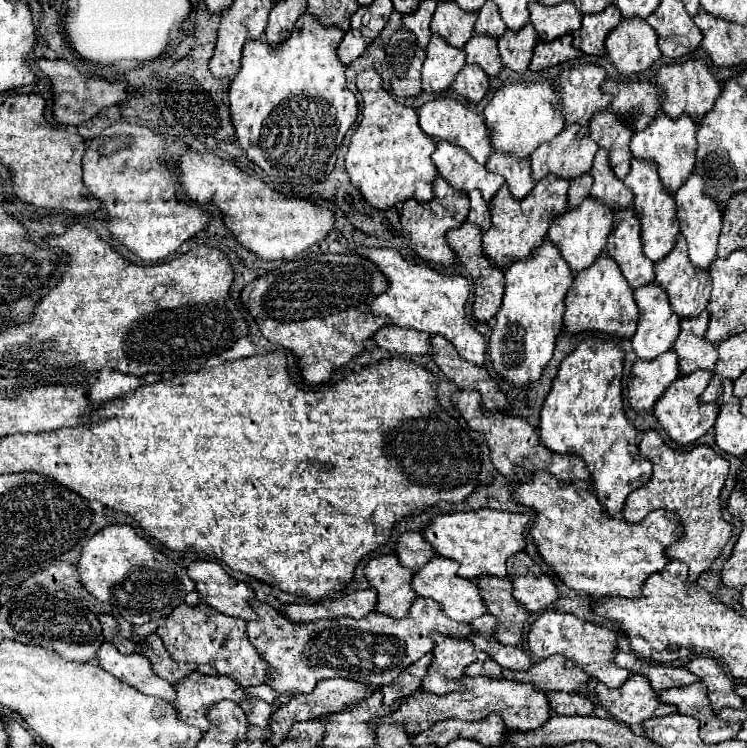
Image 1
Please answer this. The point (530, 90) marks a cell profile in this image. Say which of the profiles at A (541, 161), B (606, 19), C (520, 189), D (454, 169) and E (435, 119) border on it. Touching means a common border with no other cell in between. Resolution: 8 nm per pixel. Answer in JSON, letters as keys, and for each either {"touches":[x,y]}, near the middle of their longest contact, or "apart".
{"A":{"touches":[548,140]},"B":"apart","C":{"touches":[512,153]},"D":"apart","E":{"touches":[490,132]}}

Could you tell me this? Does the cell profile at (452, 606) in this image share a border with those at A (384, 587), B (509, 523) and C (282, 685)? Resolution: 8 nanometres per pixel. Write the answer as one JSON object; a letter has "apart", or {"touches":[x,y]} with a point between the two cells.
{"A":{"touches":[412,584]},"B":{"touches":[458,567]},"C":{"touches":[437,602]}}

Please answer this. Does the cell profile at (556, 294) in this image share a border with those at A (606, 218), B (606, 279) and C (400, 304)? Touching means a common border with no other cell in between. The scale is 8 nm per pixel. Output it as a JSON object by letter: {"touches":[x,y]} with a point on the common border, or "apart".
{"A":{"touches":[561,255]},"B":{"touches":[564,301]},"C":{"touches":[486,354]}}

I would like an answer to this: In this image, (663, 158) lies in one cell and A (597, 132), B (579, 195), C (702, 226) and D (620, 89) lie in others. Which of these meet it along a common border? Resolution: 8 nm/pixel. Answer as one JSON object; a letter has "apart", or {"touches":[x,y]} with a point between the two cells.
{"A":{"touches":[629,145]},"B":"apart","C":{"touches":[683,183]},"D":{"touches":[649,123]}}

